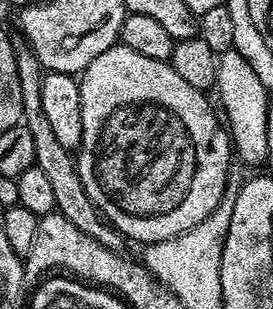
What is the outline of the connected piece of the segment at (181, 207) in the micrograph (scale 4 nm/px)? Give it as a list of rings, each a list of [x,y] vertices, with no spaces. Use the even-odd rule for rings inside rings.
[[[119,42],[113,44],[110,50],[98,54],[98,58],[94,58],[94,62],[90,62],[90,66],[84,69],[79,81],[82,94],[82,142],[74,159],[78,174],[82,178],[82,186],[90,198],[90,202],[94,202],[94,206],[100,211],[100,215],[112,227],[117,228],[121,236],[129,241],[137,240],[137,245],[140,246],[169,240],[198,226],[198,222],[202,222],[202,218],[206,218],[206,214],[210,214],[210,210],[214,210],[214,206],[218,206],[218,202],[226,190],[228,170],[234,164],[232,141],[214,104],[214,109],[212,109],[211,102],[207,100],[209,97],[203,92],[194,90],[194,86],[186,83],[180,75],[174,74],[171,63],[145,58],[143,54],[137,54],[135,50],[130,50]]]

